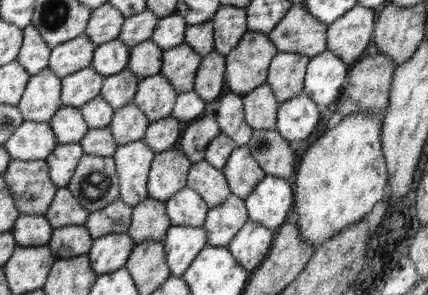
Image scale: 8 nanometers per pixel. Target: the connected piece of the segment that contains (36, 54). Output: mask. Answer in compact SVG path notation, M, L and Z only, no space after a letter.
M32 24L22 30L23 45L17 55L17 60L30 75L36 75L49 64L51 48Z

